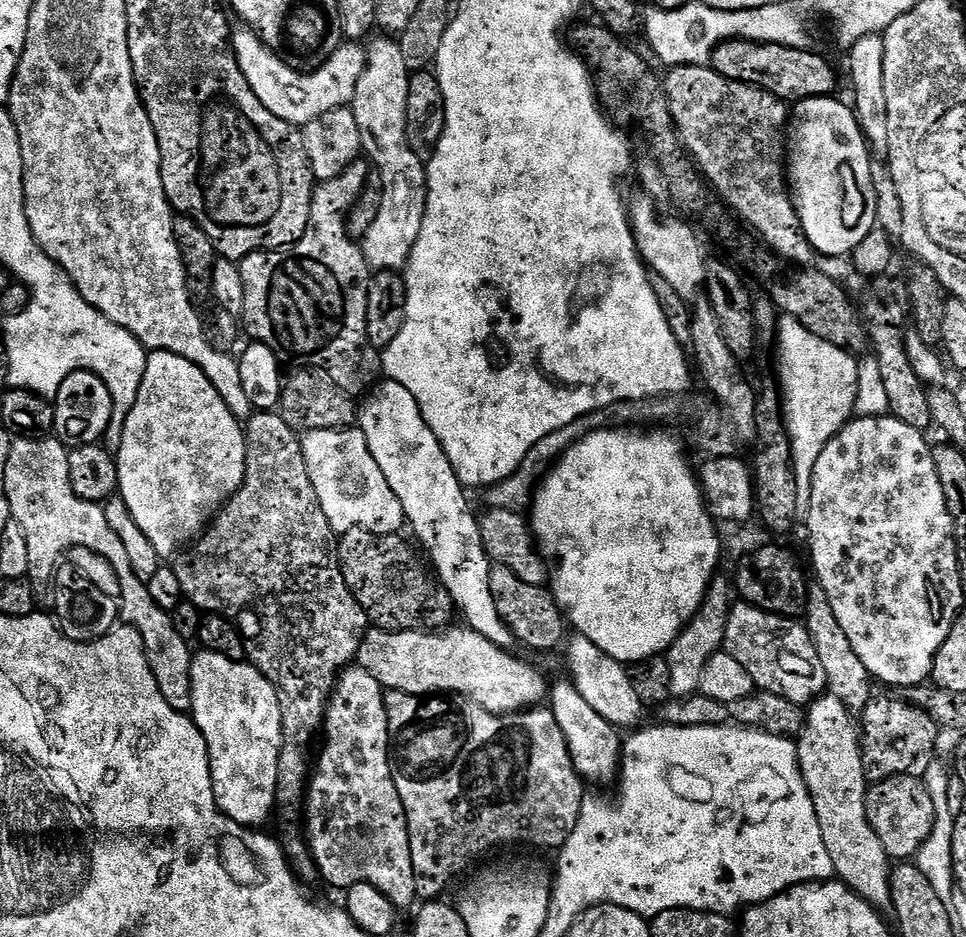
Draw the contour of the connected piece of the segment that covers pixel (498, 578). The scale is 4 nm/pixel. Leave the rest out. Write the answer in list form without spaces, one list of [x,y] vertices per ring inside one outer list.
[[[496,566],[490,574],[490,594],[494,594],[494,606],[498,606],[502,622],[512,631],[513,641],[521,640],[536,652],[552,652],[565,643],[566,617],[547,587],[530,586],[530,582],[522,582],[510,570]]]

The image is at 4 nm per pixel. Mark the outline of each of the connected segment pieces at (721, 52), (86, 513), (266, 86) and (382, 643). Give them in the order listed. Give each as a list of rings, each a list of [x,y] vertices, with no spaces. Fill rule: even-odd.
[[[728,40],[716,47],[710,67],[722,74],[722,78],[758,86],[785,102],[831,97],[836,92],[836,72],[826,57],[812,51],[781,44],[759,44],[753,40]]]
[[[16,438],[12,440],[12,449],[6,462],[6,498],[12,511],[12,519],[20,523],[26,534],[26,546],[30,546],[28,576],[35,583],[46,582],[51,576],[53,579],[57,575],[58,565],[65,559],[68,550],[74,547],[86,547],[94,554],[108,560],[110,566],[117,572],[121,584],[121,621],[138,630],[144,643],[144,652],[148,655],[148,661],[152,667],[152,673],[158,682],[158,690],[162,690],[162,698],[166,698],[166,702],[170,702],[170,706],[174,706],[174,710],[185,714],[191,713],[193,649],[188,649],[191,648],[189,641],[183,640],[174,630],[171,615],[158,607],[151,598],[145,581],[140,580],[134,574],[134,570],[130,566],[130,558],[126,558],[126,550],[122,547],[122,541],[119,540],[118,534],[114,534],[114,530],[110,530],[110,522],[106,522],[103,507],[86,502],[82,498],[78,498],[78,494],[74,494],[74,490],[70,486],[68,453],[69,449],[55,438],[43,440]]]
[[[244,26],[241,29],[241,32],[233,31],[231,33],[232,49],[238,58],[242,74],[246,74],[246,82],[250,82],[250,90],[254,90],[254,94],[258,94],[258,102],[262,102],[262,106],[266,106],[266,110],[270,110],[270,114],[278,114],[278,118],[282,118],[286,122],[303,126],[314,122],[314,118],[322,118],[322,114],[326,114],[330,110],[338,110],[351,105],[354,94],[358,90],[358,80],[362,78],[368,61],[368,54],[363,43],[345,42],[340,45],[338,50],[334,50],[332,57],[321,68],[301,71],[301,69],[290,67],[282,57],[269,50],[251,28]]]
[[[467,626],[456,627],[410,632],[369,630],[360,643],[359,667],[365,668],[385,689],[415,696],[465,696],[496,716],[511,716],[513,712],[543,705],[549,699],[549,681],[544,681],[534,665],[511,656],[511,651],[494,646],[494,642]]]

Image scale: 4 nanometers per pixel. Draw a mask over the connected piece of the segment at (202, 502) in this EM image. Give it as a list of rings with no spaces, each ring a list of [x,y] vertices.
[[[148,352],[146,374],[142,374],[142,386],[138,390],[138,398],[134,398],[134,406],[130,410],[130,414],[126,414],[126,426],[122,430],[122,442],[114,455],[118,470],[119,499],[126,502],[126,510],[130,510],[130,514],[134,514],[134,522],[138,522],[142,534],[146,534],[146,538],[150,538],[154,550],[158,550],[158,554],[162,558],[168,558],[172,555],[175,557],[181,549],[191,545],[215,520],[217,512],[227,504],[230,497],[244,484],[246,450],[248,449],[244,441],[244,433],[245,429],[242,427],[241,421],[237,420],[234,413],[228,409],[226,402],[210,382],[210,378],[206,378],[204,371],[198,366],[194,366],[194,362],[190,362],[173,352]]]

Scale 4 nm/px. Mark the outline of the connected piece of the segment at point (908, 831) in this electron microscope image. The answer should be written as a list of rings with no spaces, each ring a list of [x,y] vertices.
[[[895,776],[875,781],[868,790],[866,814],[878,842],[882,842],[882,850],[886,850],[892,862],[911,861],[926,838],[932,836],[936,821],[934,800],[930,798],[927,784],[918,776]]]

